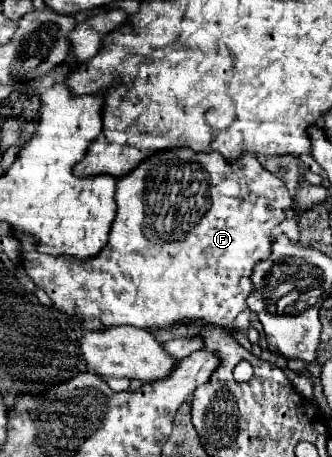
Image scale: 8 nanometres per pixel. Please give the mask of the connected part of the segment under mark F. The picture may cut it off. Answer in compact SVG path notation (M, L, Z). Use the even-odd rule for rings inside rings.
M174 149L174 151L162 151L162 153L152 155L150 159L140 163L134 171L120 177L118 185L116 185L116 203L118 203L118 213L112 223L108 243L106 243L104 251L98 257L94 257L94 261L86 261L86 265L78 265L78 261L62 261L62 257L46 257L46 255L38 253L34 249L34 245L30 245L30 241L22 243L22 265L24 265L26 273L34 279L36 287L42 287L60 311L80 317L86 331L98 331L98 329L106 329L106 327L114 327L114 325L164 329L164 327L172 327L180 321L188 321L188 323L202 321L202 323L222 325L222 327L232 325L236 315L246 309L246 297L252 293L252 281L250 281L252 267L270 255L272 229L286 219L286 211L294 207L294 197L290 195L286 185L276 175L266 171L256 161L254 155L246 155L246 157L242 157L242 161L236 161L236 165L230 165L228 161L222 161L222 157L218 157L218 153L194 155L194 153L190 153L190 149Z

